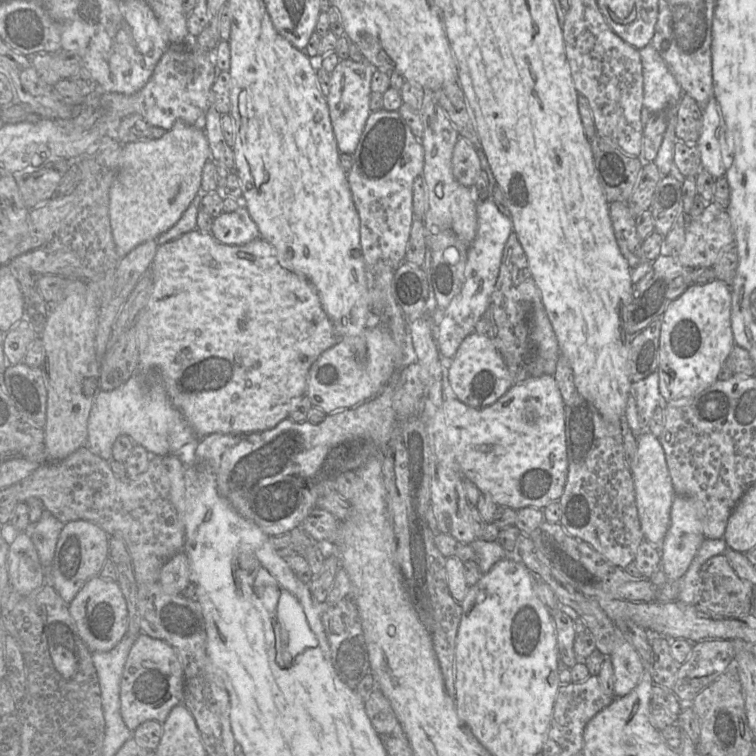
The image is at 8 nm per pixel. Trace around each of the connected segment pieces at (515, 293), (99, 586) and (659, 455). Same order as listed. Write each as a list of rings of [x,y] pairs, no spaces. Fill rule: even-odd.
[[[512,231],[505,244],[500,272],[483,317],[489,321],[487,336],[504,359],[513,378],[513,384],[539,377],[532,373],[535,357],[530,354],[531,314],[540,316],[546,312],[541,301],[541,293],[529,269],[526,254],[516,233]]]
[[[100,575],[89,579],[68,604],[79,636],[90,652],[112,650],[128,631],[128,608],[117,581]]]
[[[643,431],[638,436],[637,451],[632,463],[632,478],[641,530],[645,540],[658,549],[669,527],[670,510],[675,492],[663,447],[658,438],[649,431]]]

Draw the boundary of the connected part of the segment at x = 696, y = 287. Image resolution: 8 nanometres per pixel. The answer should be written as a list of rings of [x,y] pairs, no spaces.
[[[713,279],[703,284],[691,284],[668,304],[661,317],[656,370],[663,402],[691,397],[718,380],[719,372],[735,345],[731,301],[730,286]]]

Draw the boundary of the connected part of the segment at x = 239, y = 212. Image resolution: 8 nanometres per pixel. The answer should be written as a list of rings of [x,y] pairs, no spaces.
[[[244,205],[230,213],[222,212],[214,218],[210,234],[226,245],[243,245],[260,237]]]

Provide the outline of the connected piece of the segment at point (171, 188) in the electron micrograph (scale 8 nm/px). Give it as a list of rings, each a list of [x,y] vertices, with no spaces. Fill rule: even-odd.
[[[177,121],[159,139],[142,139],[122,144],[118,172],[109,191],[109,219],[116,253],[119,258],[148,240],[155,240],[181,218],[201,187],[205,163],[211,159],[210,149],[201,125]]]

